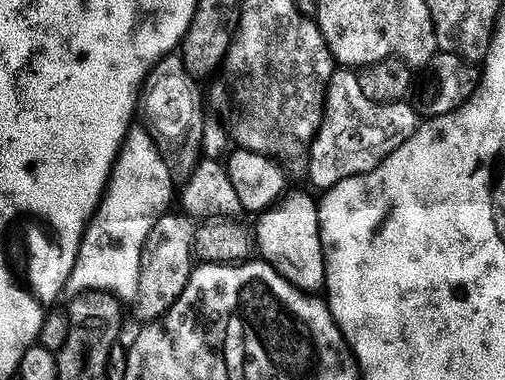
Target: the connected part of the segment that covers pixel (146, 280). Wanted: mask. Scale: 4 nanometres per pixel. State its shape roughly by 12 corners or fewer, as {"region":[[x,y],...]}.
{"region":[[161,219],[141,253],[137,314],[153,324],[183,296],[198,227]]}

